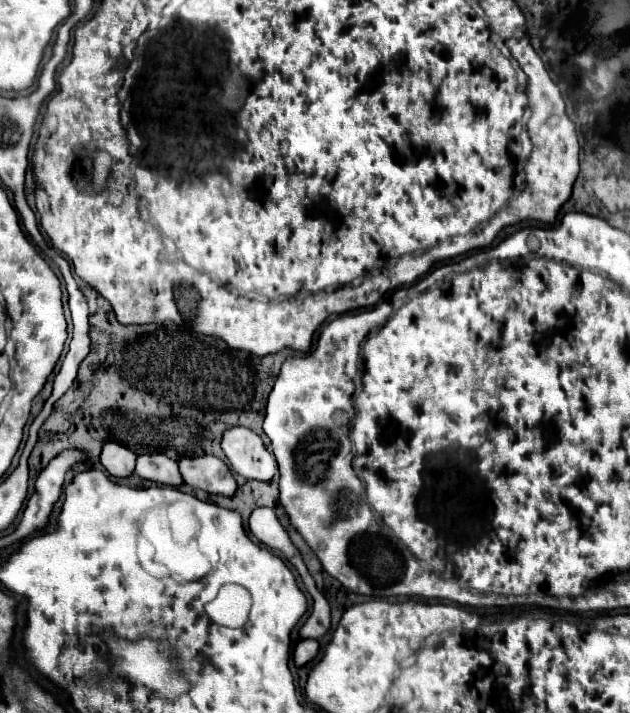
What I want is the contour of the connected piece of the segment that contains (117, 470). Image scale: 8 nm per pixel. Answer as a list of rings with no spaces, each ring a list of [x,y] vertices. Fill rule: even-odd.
[[[107,442],[101,452],[101,464],[115,478],[131,476],[133,468],[135,468],[135,458],[137,456],[119,442]]]

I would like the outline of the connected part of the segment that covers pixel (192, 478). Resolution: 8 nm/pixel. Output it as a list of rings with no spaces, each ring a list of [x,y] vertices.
[[[215,456],[181,458],[179,472],[187,486],[205,490],[209,494],[233,496],[237,490],[237,482],[231,476],[227,464]]]

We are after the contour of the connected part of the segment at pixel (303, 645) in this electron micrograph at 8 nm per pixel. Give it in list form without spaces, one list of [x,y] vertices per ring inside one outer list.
[[[299,640],[295,650],[293,650],[293,660],[295,666],[305,666],[307,662],[311,662],[319,652],[319,642],[317,640]]]

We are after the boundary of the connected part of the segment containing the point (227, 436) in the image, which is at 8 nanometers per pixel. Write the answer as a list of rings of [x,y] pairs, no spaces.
[[[233,426],[225,430],[221,448],[229,460],[231,470],[235,470],[247,480],[271,480],[277,470],[275,456],[265,448],[263,440],[249,428]]]

